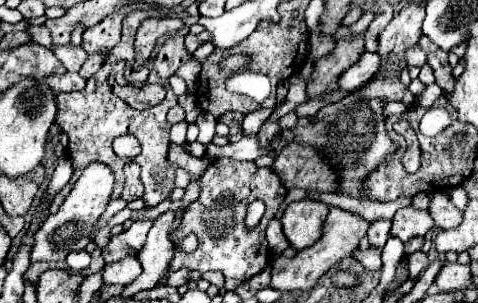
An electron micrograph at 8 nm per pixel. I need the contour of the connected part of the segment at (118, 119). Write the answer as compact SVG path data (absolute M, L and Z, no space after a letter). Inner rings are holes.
M103 66L93 78L87 80L87 86L83 90L77 92L67 92L67 94L57 94L57 124L61 128L61 132L65 132L69 136L69 146L67 146L67 158L71 160L73 166L73 176L71 176L71 184L75 184L75 180L81 176L83 168L93 162L105 162L107 166L111 166L111 170L117 174L117 184L119 184L119 174L121 174L121 158L117 154L113 154L113 140L121 134L131 134L139 140L143 152L135 158L135 162L141 166L141 180L145 186L145 194L143 200L147 206L155 206L161 200L165 200L169 196L169 192L173 190L173 178L175 172L169 170L167 166L167 150L169 150L169 128L171 124L167 122L167 110L173 108L177 104L177 96L173 94L173 90L169 86L167 88L167 96L161 104L147 108L147 110L135 110L131 108L127 102L123 102L121 98L117 98L111 88L109 88L109 70ZM153 170L161 170L163 172L163 180L157 182L155 176L151 174Z

